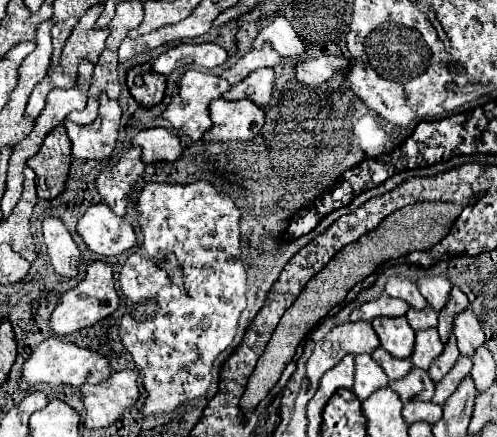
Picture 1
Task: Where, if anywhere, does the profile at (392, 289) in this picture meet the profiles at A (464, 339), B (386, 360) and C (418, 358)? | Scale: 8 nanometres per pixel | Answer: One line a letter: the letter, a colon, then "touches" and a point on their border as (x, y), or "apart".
A: apart
B: apart
C: apart

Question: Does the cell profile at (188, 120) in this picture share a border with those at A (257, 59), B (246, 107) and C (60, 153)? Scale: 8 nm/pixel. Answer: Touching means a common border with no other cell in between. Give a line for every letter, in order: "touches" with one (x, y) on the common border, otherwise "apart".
A: touches (225, 79)
B: touches (209, 115)
C: apart

